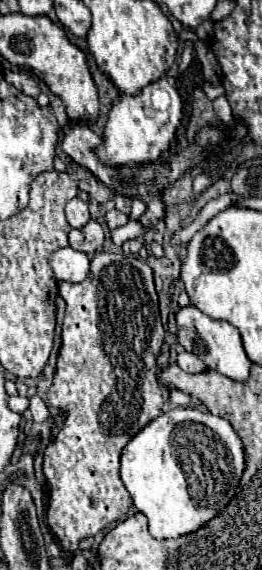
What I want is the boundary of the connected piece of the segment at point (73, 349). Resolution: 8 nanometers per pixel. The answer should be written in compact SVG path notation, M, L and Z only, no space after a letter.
M96 253L86 281L58 283L66 301L66 317L62 325L62 347L58 353L58 369L48 391L50 405L66 411L66 421L56 439L44 451L44 477L50 499L46 521L66 551L76 551L78 543L96 535L110 523L126 515L132 505L118 469L120 453L138 431L142 431L162 411L162 389L156 377L156 357L164 341L164 327L158 311L158 295L152 281L152 269L140 257L120 253Z

